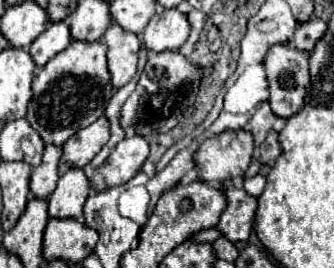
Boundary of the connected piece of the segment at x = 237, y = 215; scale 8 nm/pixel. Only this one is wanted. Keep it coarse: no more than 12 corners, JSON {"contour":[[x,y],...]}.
{"contour":[[217,185],[227,199],[215,229],[247,241],[257,199],[241,185]]}

